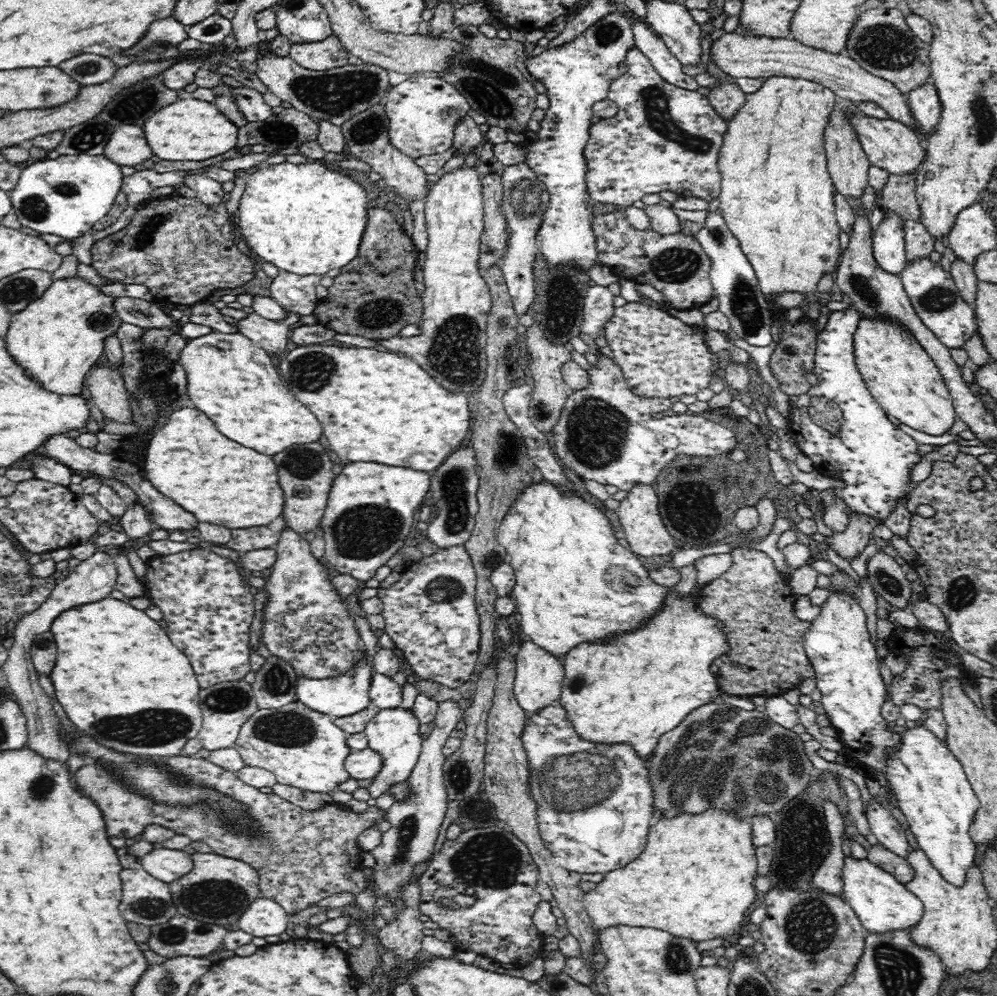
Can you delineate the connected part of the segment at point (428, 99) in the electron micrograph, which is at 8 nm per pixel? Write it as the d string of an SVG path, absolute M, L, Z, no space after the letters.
M416 76L393 86L387 94L385 111L389 118L388 134L392 146L413 159L430 154L440 154L440 152L448 150L450 146L453 146L456 122L460 122L460 118L464 114L472 113L467 99L460 94L460 91L454 89L444 79L432 76Z

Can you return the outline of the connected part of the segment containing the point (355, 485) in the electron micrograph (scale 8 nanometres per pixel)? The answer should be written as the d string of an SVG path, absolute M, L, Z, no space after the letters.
M356 462L356 464L350 464L350 466L342 468L342 474L336 476L331 490L332 492L329 492L327 506L320 524L324 529L325 538L325 553L322 561L330 568L336 570L338 574L350 574L350 576L365 583L371 578L374 578L378 568L384 566L390 558L398 553L400 548L404 546L406 538L411 536L411 531L413 530L412 524L415 521L414 515L419 513L419 509L423 507L422 502L424 502L424 498L426 498L426 495L431 490L431 476L430 474L426 474L426 472L410 470L410 468L402 468L402 466L384 466L384 464L376 464L376 462Z

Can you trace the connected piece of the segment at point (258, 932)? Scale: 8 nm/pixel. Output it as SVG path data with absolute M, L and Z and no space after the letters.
M260 896L242 913L237 925L240 930L256 938L278 936L288 931L288 915L283 906L270 898Z

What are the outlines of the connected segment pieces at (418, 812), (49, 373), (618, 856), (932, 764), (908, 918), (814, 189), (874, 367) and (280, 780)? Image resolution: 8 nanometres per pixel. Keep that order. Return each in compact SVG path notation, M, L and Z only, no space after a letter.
M446 700L437 704L436 720L434 720L437 728L433 730L427 740L423 741L418 763L408 779L408 784L413 790L413 799L405 803L394 803L389 808L386 819L392 824L392 827L383 832L382 842L371 851L376 860L373 890L378 897L390 896L394 903L398 902L402 884L406 884L410 880L414 864L424 862L433 854L440 832L440 824L444 820L449 805L448 793L443 784L443 767L446 758L442 753L446 740L451 738L451 733L457 726L462 725L464 718L465 709L461 703Z
M78 275L72 278L53 279L49 288L37 301L30 302L24 310L12 313L8 326L8 352L12 358L26 368L46 390L58 394L80 394L84 376L99 360L104 352L104 343L109 336L114 336L123 320L114 308L116 298L106 295L98 286L92 285Z
M558 702L546 707L546 710L540 712L538 716L532 716L532 718L530 718L530 724L526 725L526 730L524 730L524 734L522 734L522 743L529 758L530 767L532 767L529 791L538 807L537 821L540 835L547 850L552 853L552 856L555 858L556 864L577 875L596 874L596 872L605 875L611 870L626 866L628 862L632 862L634 858L638 858L638 855L644 852L649 830L655 820L652 812L654 797L652 797L652 786L649 784L648 760L646 760L647 762L643 762L642 759L636 755L635 751L630 746L625 746L625 744L622 744L622 746L603 746L602 744L587 742L582 738L579 740L579 735L574 731L572 724L568 721L564 707L559 705Z
M922 726L904 732L902 746L887 761L885 776L920 850L948 883L961 887L969 868L978 863L979 848L971 840L969 830L980 801L960 762L937 736Z
M844 857L843 881L841 898L856 913L866 934L883 935L892 931L906 931L906 928L912 930L920 922L924 912L922 901L910 893L904 883L898 882L888 871L872 864L868 859Z
M773 76L763 82L760 90L746 95L744 106L741 106L740 110L731 118L731 121L727 124L727 132L724 134L717 162L721 175L721 188L718 196L720 200L719 208L722 210L720 214L724 217L725 225L730 228L734 237L739 241L742 253L747 257L754 269L760 291L765 297L766 303L768 303L768 310L770 310L773 320L775 320L778 313L785 316L788 311L773 300L774 296L782 295L783 293L800 293L805 296L807 294L815 294L817 293L820 278L837 270L840 264L839 260L843 252L839 236L841 228L835 215L835 190L832 179L828 175L828 169L826 169L826 151L824 150L824 133L831 112L835 109L837 98L832 90L823 87L820 83L813 83L808 81L808 79L802 78Z
M860 319L853 345L855 366L887 415L930 436L948 433L957 418L952 397L936 364L908 331L894 321Z
M297 701L280 708L259 709L246 724L242 725L234 748L241 754L246 766L272 772L278 784L333 796L340 785L352 779L344 767L346 757L352 752L347 738L348 735L334 724L332 718L315 712Z

